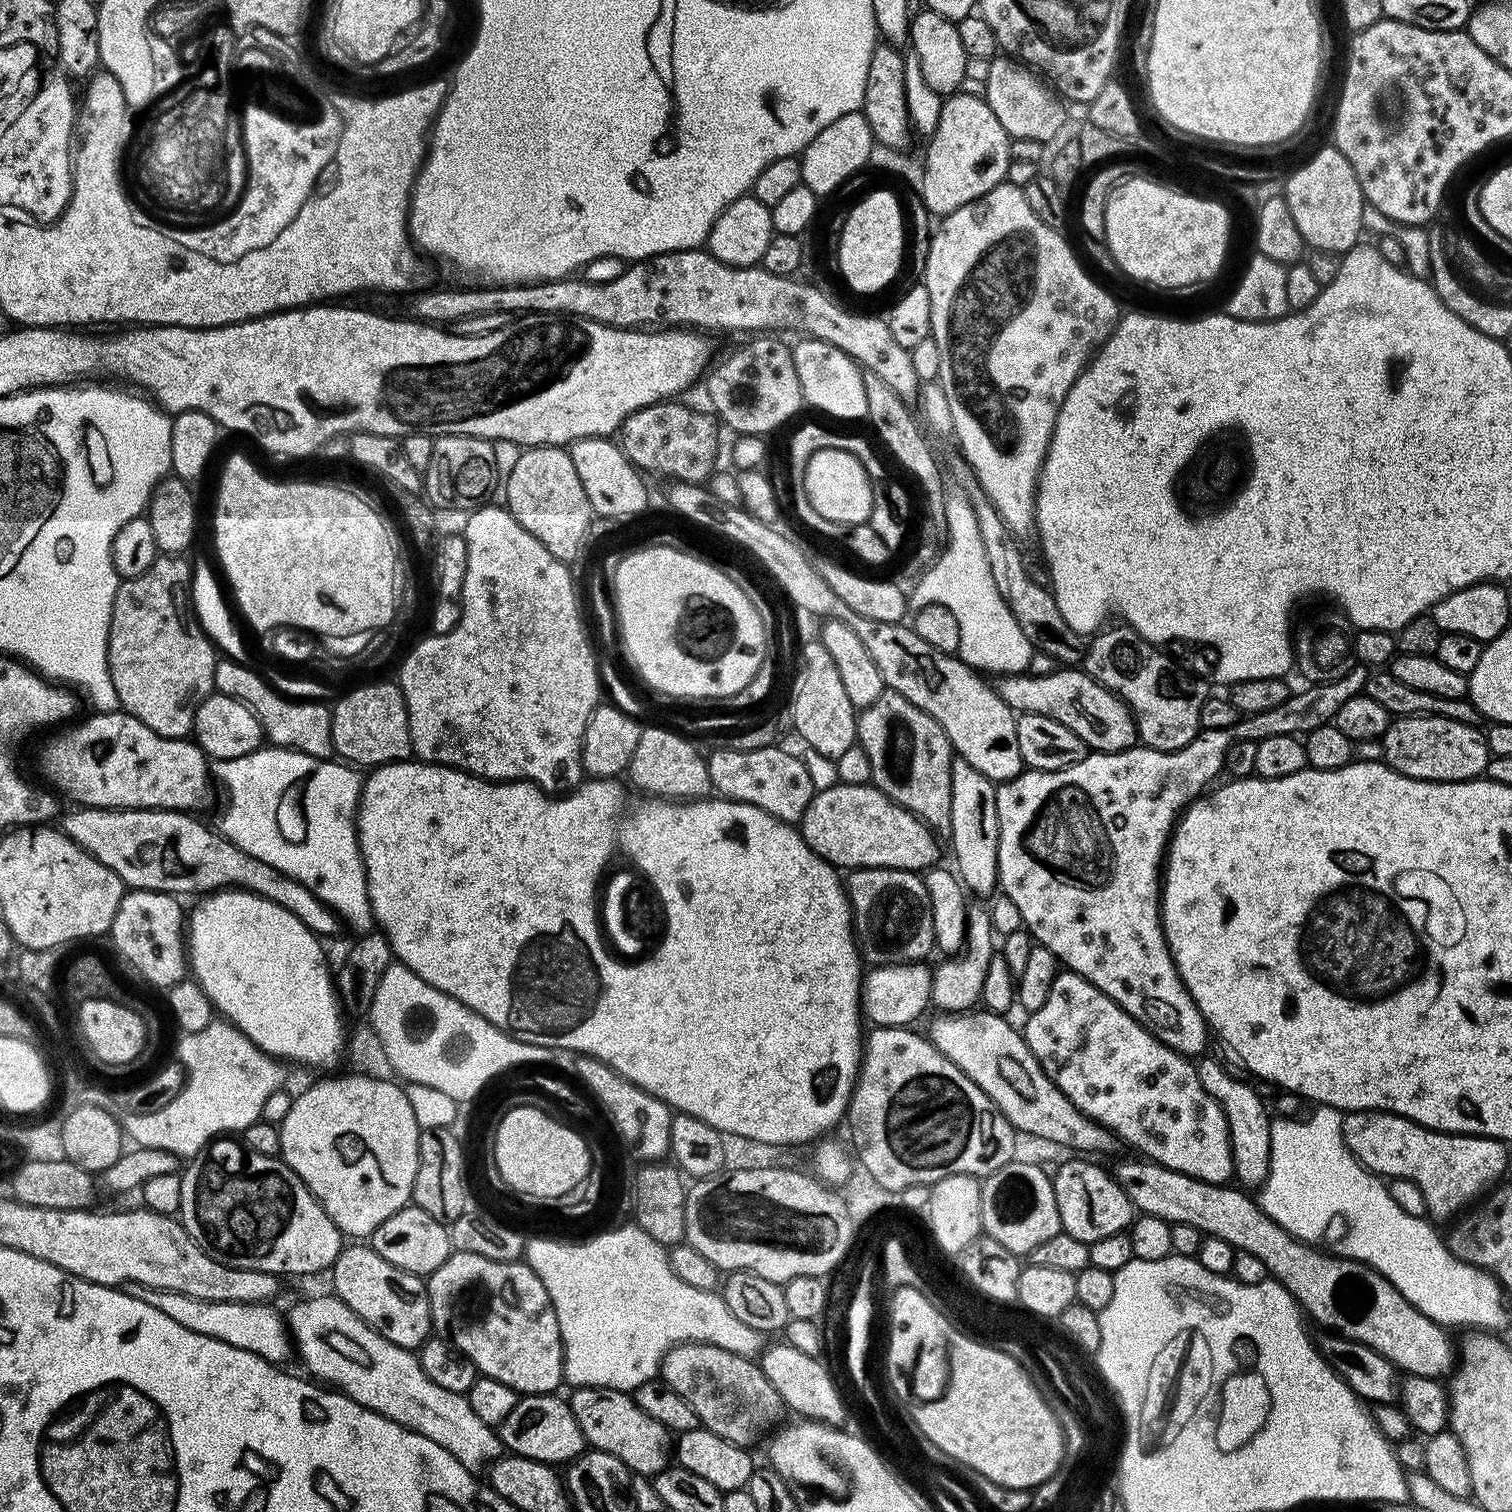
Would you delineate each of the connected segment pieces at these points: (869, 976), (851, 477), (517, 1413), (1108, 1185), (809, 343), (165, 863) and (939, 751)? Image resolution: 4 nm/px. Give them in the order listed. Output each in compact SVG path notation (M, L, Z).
M917 962L914 964L886 964L883 966L872 966L863 973L862 983L860 986L860 1011L865 1021L869 1020L869 1025L877 1028L906 1028L915 1025L915 1020L923 1014L924 1011L929 1011L932 1003L932 968L927 963Z
M838 446L818 450L806 466L804 485L806 494L810 494L810 506L814 506L814 510L818 510L822 518L845 526L868 523L876 501L874 482L869 478L862 462L854 458L854 454Z
M560 1394L547 1396L521 1395L514 1410L498 1426L500 1443L509 1453L525 1456L543 1464L564 1466L586 1451L586 1441L574 1418L571 1403Z
M1072 1158L1061 1166L1052 1176L1054 1186L1054 1202L1058 1202L1058 1214L1060 1215L1060 1226L1063 1231L1068 1232L1074 1238L1078 1238L1087 1244L1098 1242L1098 1238L1110 1238L1110 1234L1118 1234L1125 1231L1133 1223L1134 1209L1130 1198L1118 1186L1115 1175L1104 1168L1099 1168L1096 1164L1091 1164L1088 1158Z
M804 338L801 344L791 345L794 358L794 370L798 370L798 382L802 386L802 394L809 405L813 404L820 412L828 416L837 416L840 420L856 420L867 417L866 394L864 393L864 372L855 360L851 360L838 346L830 346L821 340Z
M73 807L73 812L64 816L62 831L65 836L71 838L79 848L84 848L102 866L114 870L118 878L129 889L142 891L170 892L200 892L196 894L211 894L221 890L243 890L253 892L294 914L303 922L310 931L315 932L321 938L336 936L342 927L342 921L333 912L328 904L324 904L312 893L312 890L302 882L282 874L274 866L246 854L234 842L230 842L225 836L212 832L200 820L195 820L195 815L187 812L173 812L166 808L86 808Z
M885 690L870 706L859 709L856 739L870 762L871 783L933 833L951 833L950 774L954 751L944 728L902 694Z

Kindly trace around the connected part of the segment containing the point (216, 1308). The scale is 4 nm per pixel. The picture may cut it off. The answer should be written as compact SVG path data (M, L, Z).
M129 1284L126 1291L138 1302L147 1302L154 1310L162 1310L166 1318L174 1318L186 1326L186 1330L194 1330L194 1334L206 1334L210 1338L218 1338L230 1346L238 1346L238 1350L250 1350L250 1354L258 1354L258 1358L269 1360L280 1366L288 1355L293 1355L294 1341L288 1331L283 1315L272 1309L271 1303L247 1304L246 1302L214 1302L190 1298L181 1292L167 1292L165 1288L151 1288L145 1284Z

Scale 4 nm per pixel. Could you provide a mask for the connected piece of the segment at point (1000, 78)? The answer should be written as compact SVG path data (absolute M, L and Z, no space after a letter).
M997 55L989 63L988 77L982 81L982 88L990 110L994 110L998 122L1002 122L1012 140L1030 138L1043 142L1053 137L1066 119L1066 108L1061 97L1031 67L1007 55Z

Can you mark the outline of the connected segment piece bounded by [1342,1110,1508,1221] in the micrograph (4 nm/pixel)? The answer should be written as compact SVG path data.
M1373 1110L1347 1113L1344 1116L1342 1134L1348 1149L1369 1172L1375 1172L1381 1178L1401 1176L1414 1182L1418 1190L1426 1194L1428 1216L1433 1221L1448 1219L1451 1221L1457 1214L1463 1213L1473 1201L1483 1197L1499 1181L1496 1179L1508 1168L1508 1152L1504 1149L1507 1147L1501 1141L1492 1139L1491 1136L1437 1132L1434 1128L1424 1128L1413 1120L1407 1120L1405 1116L1395 1116L1392 1112Z

